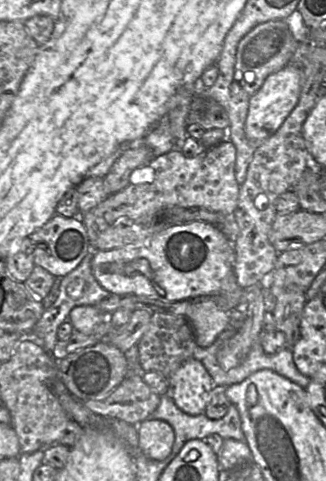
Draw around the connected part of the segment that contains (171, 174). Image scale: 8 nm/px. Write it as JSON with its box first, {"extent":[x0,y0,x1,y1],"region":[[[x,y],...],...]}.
{"extent":[77,140,240,241],"region":[[[224,140],[211,148],[205,148],[194,157],[185,156],[179,148],[154,157],[146,166],[151,170],[151,180],[141,184],[129,183],[123,190],[109,195],[97,206],[77,217],[83,222],[89,241],[114,224],[117,220],[136,220],[162,206],[176,205],[184,208],[201,207],[223,214],[233,215],[238,205],[240,185],[235,177],[236,148]]]}

